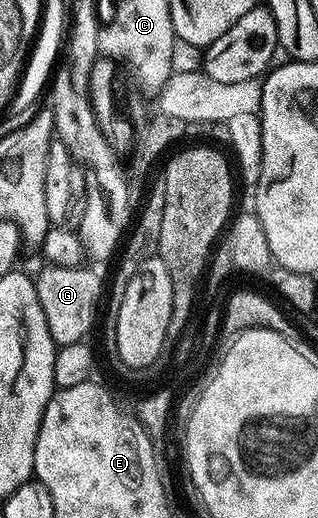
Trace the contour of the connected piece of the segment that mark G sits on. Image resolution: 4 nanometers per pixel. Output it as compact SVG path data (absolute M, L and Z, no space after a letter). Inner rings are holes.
M45 266L41 273L36 273L39 306L43 306L43 318L47 318L47 330L54 345L60 346L85 340L97 320L97 303L101 300L101 280L91 269L85 267Z

